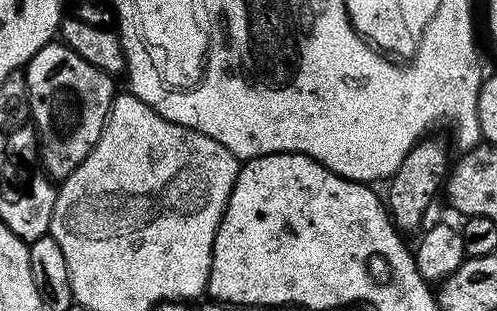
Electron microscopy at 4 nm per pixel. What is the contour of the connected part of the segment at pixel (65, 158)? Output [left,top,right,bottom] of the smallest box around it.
[23,42,115,182]

